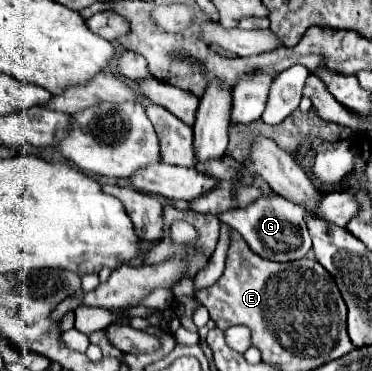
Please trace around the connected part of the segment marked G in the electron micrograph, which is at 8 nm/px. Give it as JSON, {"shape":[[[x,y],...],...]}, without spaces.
{"shape":[[[272,193],[268,197],[256,199],[256,203],[250,203],[248,207],[242,207],[242,209],[238,207],[238,209],[220,213],[218,218],[222,223],[236,229],[256,255],[270,261],[296,261],[296,259],[302,259],[312,245],[304,223],[304,213],[306,213],[304,207],[296,203],[288,203],[284,197]]]}

